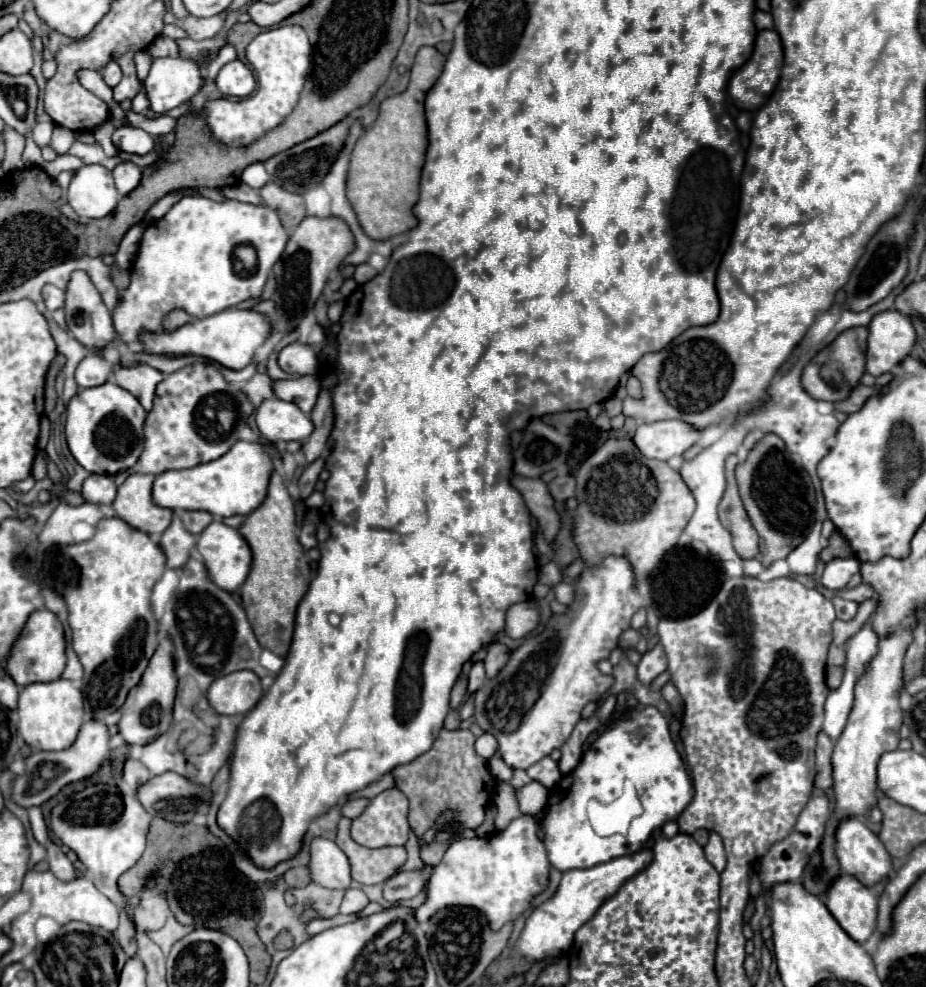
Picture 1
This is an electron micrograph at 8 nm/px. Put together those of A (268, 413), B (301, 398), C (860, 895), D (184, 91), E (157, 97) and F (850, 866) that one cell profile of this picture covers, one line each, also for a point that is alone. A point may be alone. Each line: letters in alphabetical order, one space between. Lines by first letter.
A
B
C
D E
F

